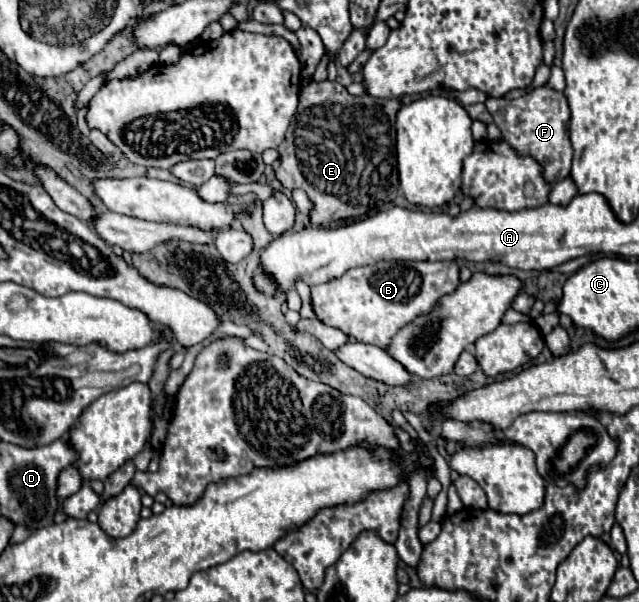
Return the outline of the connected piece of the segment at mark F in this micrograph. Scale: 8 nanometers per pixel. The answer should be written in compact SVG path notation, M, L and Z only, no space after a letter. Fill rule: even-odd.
M537 86L525 92L519 98L487 98L485 106L489 114L493 116L493 122L501 130L501 136L519 152L519 154L529 154L537 158L545 166L545 180L555 184L565 178L569 178L569 168L573 160L573 148L569 144L569 106L565 100L563 92L557 92L553 88Z

